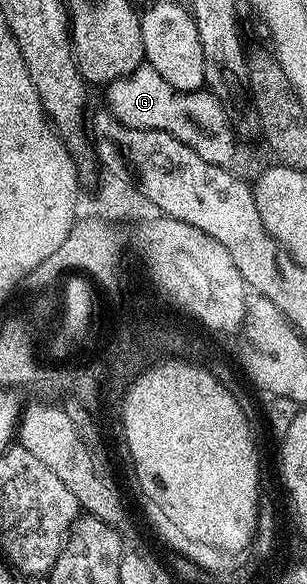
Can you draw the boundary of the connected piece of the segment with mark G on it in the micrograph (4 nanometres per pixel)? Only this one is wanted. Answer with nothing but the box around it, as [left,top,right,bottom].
[106,63,248,170]

